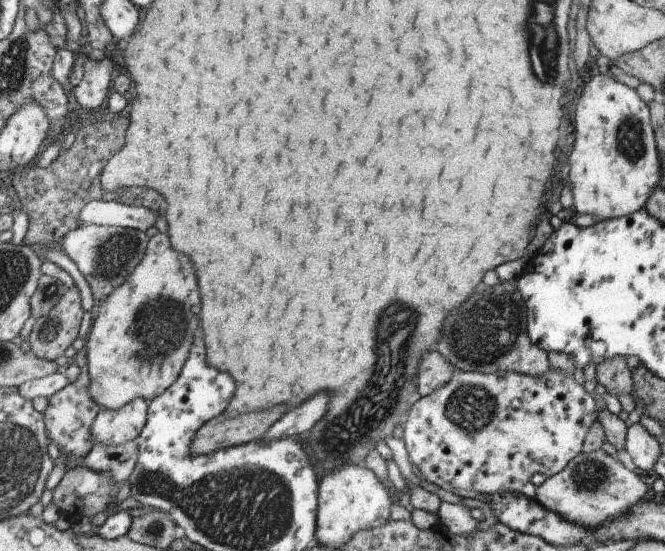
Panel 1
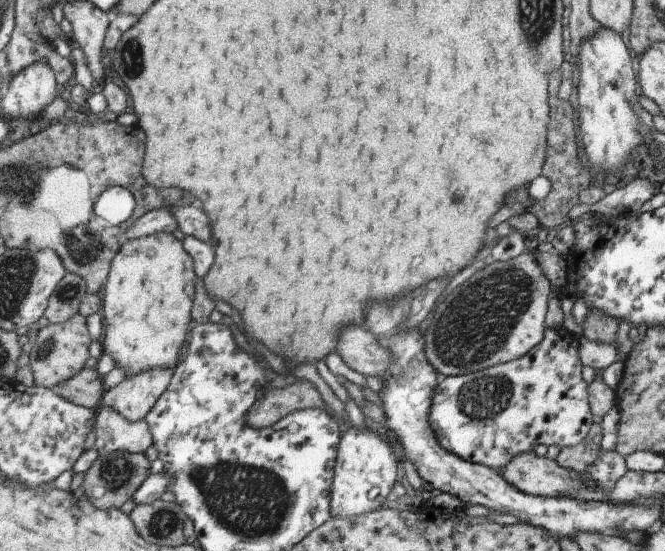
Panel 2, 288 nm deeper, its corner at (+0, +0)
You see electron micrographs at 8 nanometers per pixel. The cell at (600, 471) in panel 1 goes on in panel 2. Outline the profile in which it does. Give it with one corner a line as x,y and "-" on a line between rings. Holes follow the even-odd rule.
519,454
499,472
523,494
539,498
557,498
569,490
585,488
585,484
577,480
577,474
567,472
555,460
537,458
535,454

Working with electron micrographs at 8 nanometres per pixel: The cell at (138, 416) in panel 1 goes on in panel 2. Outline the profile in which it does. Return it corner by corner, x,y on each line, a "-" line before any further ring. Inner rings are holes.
173,368
147,370
133,378
125,378
119,386
107,390
101,406
111,406
119,410
131,422
145,420
157,406
159,398
169,390
173,378

